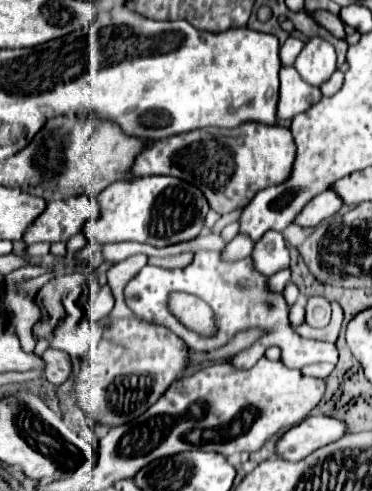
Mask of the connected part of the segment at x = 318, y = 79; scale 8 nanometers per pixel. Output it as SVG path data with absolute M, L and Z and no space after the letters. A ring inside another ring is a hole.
M318 36L310 38L300 56L294 62L294 68L310 86L320 88L336 70L336 52L334 46Z

